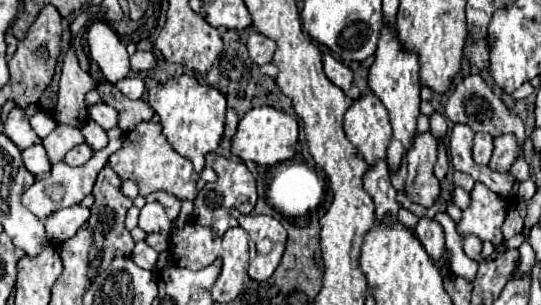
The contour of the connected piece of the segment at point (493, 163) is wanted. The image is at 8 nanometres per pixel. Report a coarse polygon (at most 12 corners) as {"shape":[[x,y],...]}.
{"shape":[[514,134],[494,138],[490,168],[510,172],[524,156]]}

